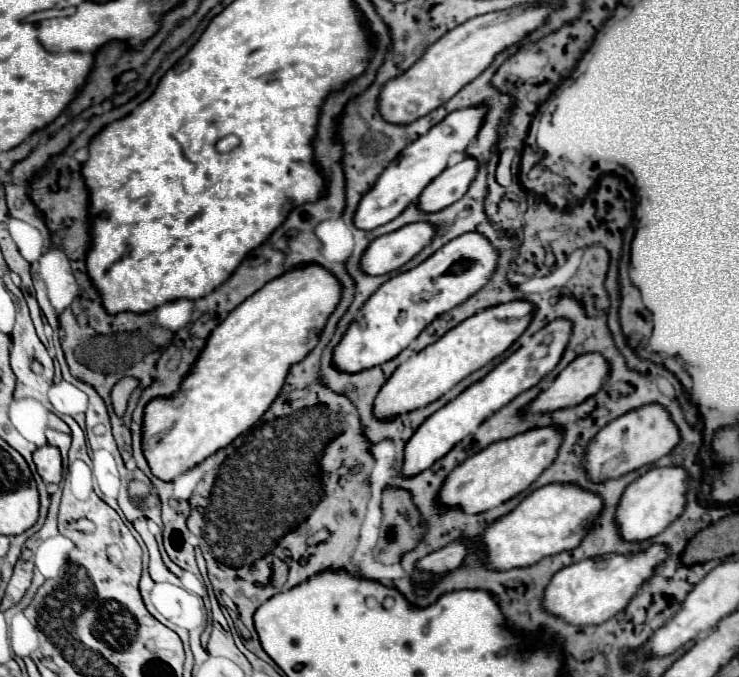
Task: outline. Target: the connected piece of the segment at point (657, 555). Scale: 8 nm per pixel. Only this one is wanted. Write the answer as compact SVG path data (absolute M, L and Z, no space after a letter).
M653 543L639 553L605 553L563 567L547 585L543 607L573 625L601 625L631 603L637 591L655 575L655 569L663 565L667 557L669 547L665 543Z

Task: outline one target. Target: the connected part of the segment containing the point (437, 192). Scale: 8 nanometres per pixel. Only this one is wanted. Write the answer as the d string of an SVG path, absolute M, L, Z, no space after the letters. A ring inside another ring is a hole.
M465 155L465 159L453 167L447 167L437 179L433 179L425 191L421 193L417 205L423 211L439 211L465 195L471 181L475 179L479 169L479 161L473 155Z

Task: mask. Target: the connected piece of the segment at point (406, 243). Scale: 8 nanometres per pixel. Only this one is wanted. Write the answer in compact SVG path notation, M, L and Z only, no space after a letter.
M417 221L393 233L377 237L365 251L365 257L361 261L363 271L369 275L385 275L403 267L433 241L435 233L437 225Z

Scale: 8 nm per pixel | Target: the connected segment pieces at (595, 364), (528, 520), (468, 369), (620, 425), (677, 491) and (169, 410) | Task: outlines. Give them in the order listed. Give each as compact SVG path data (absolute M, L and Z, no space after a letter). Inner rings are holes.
M601 353L579 355L545 391L539 393L539 399L535 399L527 409L529 415L579 405L587 395L595 395L603 387L609 371L611 365Z
M549 483L529 493L515 511L491 523L483 533L489 549L489 561L495 569L529 567L543 557L573 551L583 537L595 527L601 515L601 495L583 489L577 483Z
M517 299L481 309L479 313L467 317L465 321L449 329L439 341L431 343L429 347L407 359L407 363L403 363L395 371L395 375L391 375L391 379L383 385L375 399L375 415L381 419L391 419L403 411L413 411L425 407L427 403L433 403L445 391L455 387L463 377L503 355L509 345L523 335L533 315L535 305L531 301Z
M647 403L613 419L593 437L585 455L585 467L593 481L605 481L611 477L619 477L627 471L639 469L643 465L655 463L659 457L669 455L679 445L679 441L681 431L671 419L671 413L665 409L665 405Z
M655 467L635 479L623 493L617 509L619 533L627 541L643 541L659 535L671 521L675 521L687 505L689 473L683 467Z
M307 263L271 279L257 293L235 307L209 335L203 355L197 359L193 373L181 383L175 397L153 401L145 407L143 453L153 475L163 481L171 481L189 467L207 459L207 455L219 451L219 447L227 447L227 443L231 443L243 431L249 431L263 417L267 407L271 407L271 403L279 397L291 367L301 363L319 343L321 329L337 309L341 295L343 287L331 271L319 263Z

